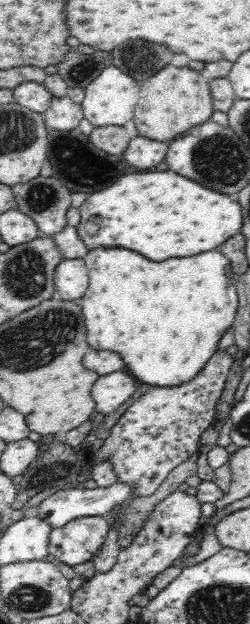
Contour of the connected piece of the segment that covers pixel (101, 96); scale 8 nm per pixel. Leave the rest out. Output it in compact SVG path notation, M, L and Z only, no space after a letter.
M108 66L85 88L83 115L94 127L123 126L134 118L141 86L117 66Z

